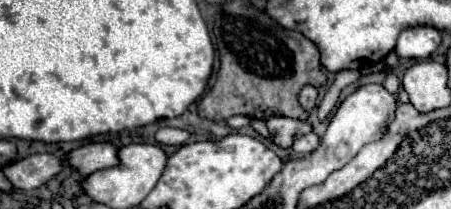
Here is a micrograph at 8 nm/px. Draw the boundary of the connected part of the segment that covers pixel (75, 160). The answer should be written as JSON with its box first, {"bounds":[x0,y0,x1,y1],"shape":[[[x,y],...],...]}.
{"bounds":[69,143,119,175],"shape":[[[87,143],[69,153],[69,163],[85,175],[119,165],[117,147],[111,143]]]}

